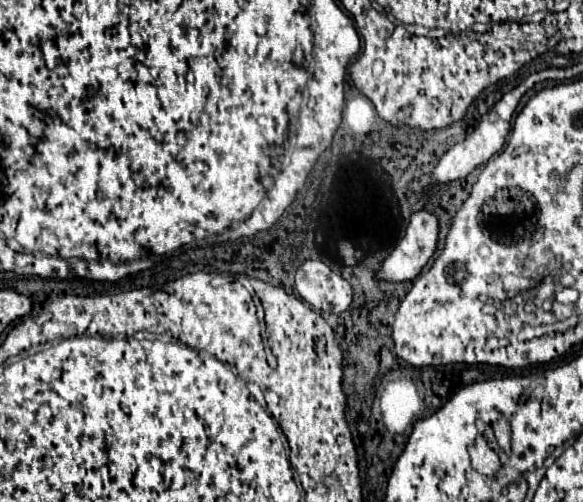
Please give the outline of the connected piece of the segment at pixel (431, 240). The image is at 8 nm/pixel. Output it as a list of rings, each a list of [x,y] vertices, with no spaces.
[[[426,208],[414,212],[410,216],[406,236],[384,260],[378,278],[390,282],[414,280],[436,252],[438,234],[440,234],[440,224],[432,212],[428,212]]]

